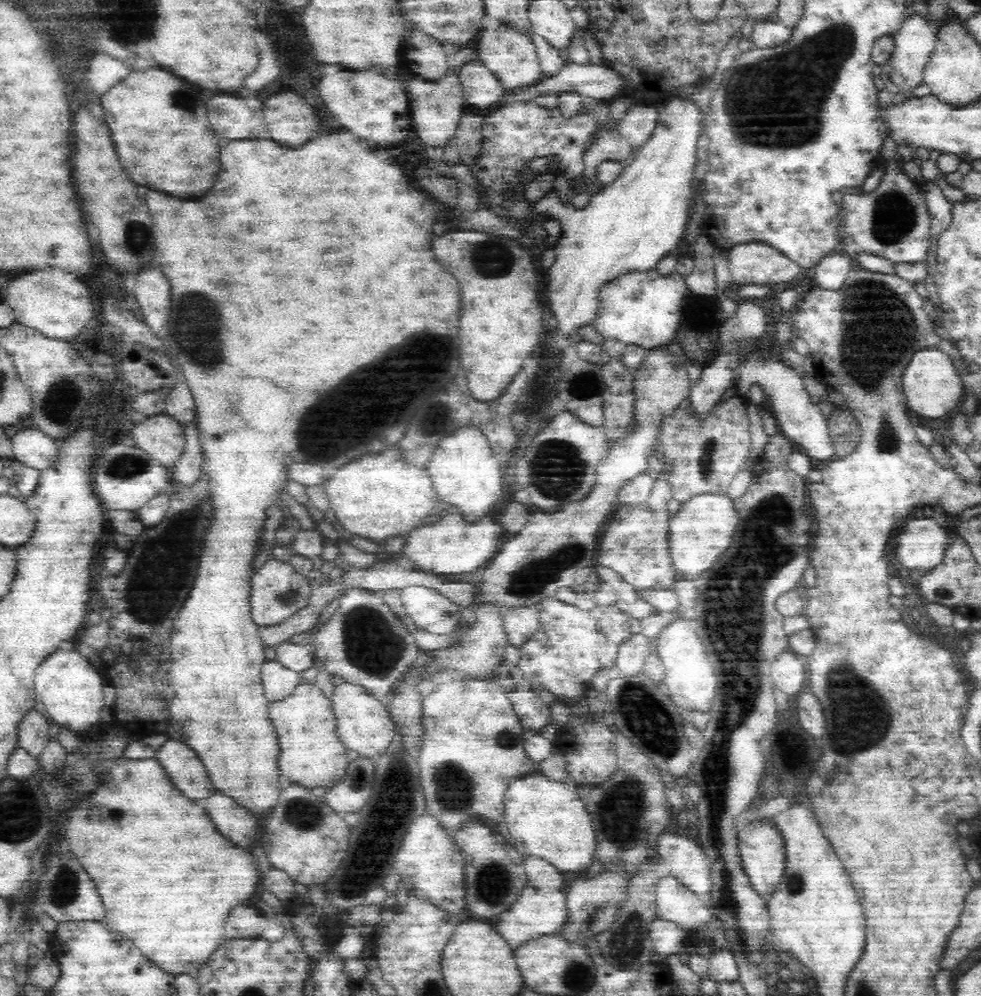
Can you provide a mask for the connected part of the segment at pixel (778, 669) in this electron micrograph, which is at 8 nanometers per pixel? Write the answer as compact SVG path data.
M781 652L771 662L768 673L774 687L782 690L788 696L805 689L804 661L794 652Z

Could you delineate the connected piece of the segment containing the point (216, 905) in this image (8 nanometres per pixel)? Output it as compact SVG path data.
M155 758L128 760L110 768L102 790L82 802L72 814L68 838L82 871L94 882L108 918L114 920L114 924L124 926L118 928L120 932L146 928L146 932L122 934L130 938L154 966L172 977L197 970L202 960L205 961L216 948L228 910L234 904L250 899L261 884L248 849L222 838L222 834L212 828L204 810L174 788Z

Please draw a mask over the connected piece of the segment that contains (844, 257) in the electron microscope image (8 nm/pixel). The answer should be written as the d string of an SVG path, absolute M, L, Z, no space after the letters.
M840 247L834 253L822 257L814 266L814 280L824 290L842 288L848 273L854 268L855 261Z

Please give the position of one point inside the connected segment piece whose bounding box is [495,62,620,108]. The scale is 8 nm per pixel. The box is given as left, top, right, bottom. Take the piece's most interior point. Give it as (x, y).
(588, 79)

